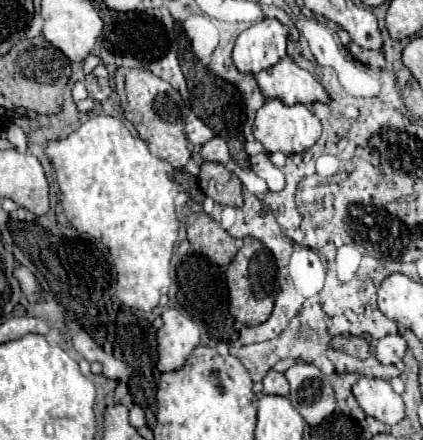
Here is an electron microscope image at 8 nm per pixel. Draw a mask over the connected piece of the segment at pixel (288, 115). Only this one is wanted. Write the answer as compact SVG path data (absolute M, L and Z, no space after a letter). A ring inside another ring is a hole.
M266 98L264 106L256 112L254 120L254 136L258 142L264 144L268 152L282 152L282 154L294 154L302 152L316 144L316 140L322 134L322 124L314 116L314 112L306 104L294 104L286 106L278 98Z

